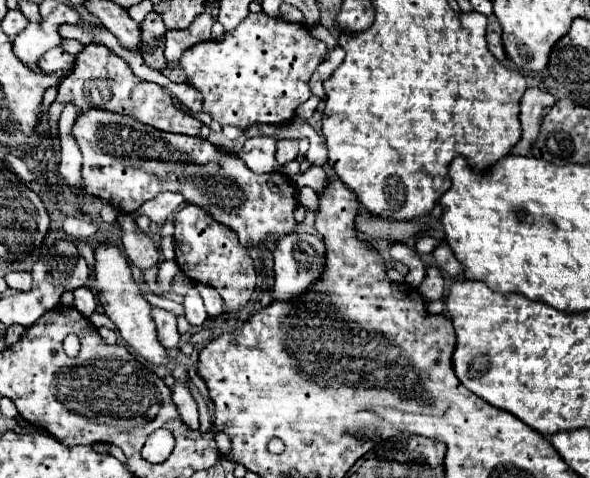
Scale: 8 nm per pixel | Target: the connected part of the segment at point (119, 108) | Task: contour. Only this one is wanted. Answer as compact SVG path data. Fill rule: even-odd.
M89 43L77 55L73 71L61 81L57 99L51 103L51 107L47 111L49 129L53 133L53 147L55 147L57 155L61 155L57 125L59 125L61 111L65 109L67 103L73 103L77 107L77 111L105 109L105 111L113 111L113 113L119 113L119 115L127 115L127 117L133 117L133 119L137 119L145 125L151 125L151 127L161 129L161 131L171 131L171 133L199 135L199 129L201 129L201 121L183 113L173 103L173 97L167 93L165 87L161 87L157 83L139 81L135 77L135 73L131 71L131 67L127 65L127 61L123 57L115 55L109 47L105 47L101 43Z

